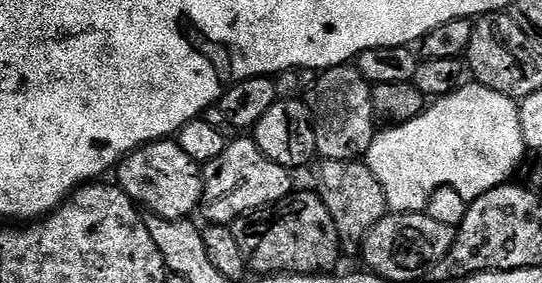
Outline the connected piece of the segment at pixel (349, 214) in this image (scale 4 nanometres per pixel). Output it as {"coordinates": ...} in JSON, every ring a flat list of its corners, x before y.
{"coordinates":[[327,159,320,165,322,167,317,171,315,193,321,198,323,205,327,205,327,213,331,213,331,221,335,221,342,252,346,256,356,256,367,233,387,213,385,194,375,173,371,173,368,162,355,159,347,161]]}

